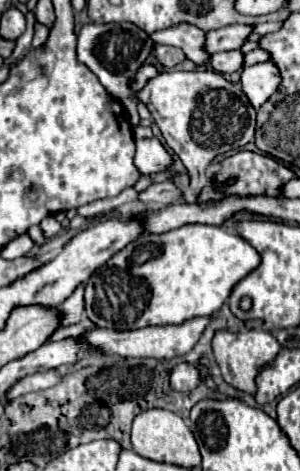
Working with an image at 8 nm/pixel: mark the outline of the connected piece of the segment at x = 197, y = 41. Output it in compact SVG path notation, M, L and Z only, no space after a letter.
M178 23L178 25L170 27L170 29L164 29L164 31L158 31L158 33L150 35L150 37L154 37L156 43L180 47L186 53L186 57L192 63L196 63L196 65L206 63L208 53L202 49L202 45L204 45L204 31L198 29L192 23Z

